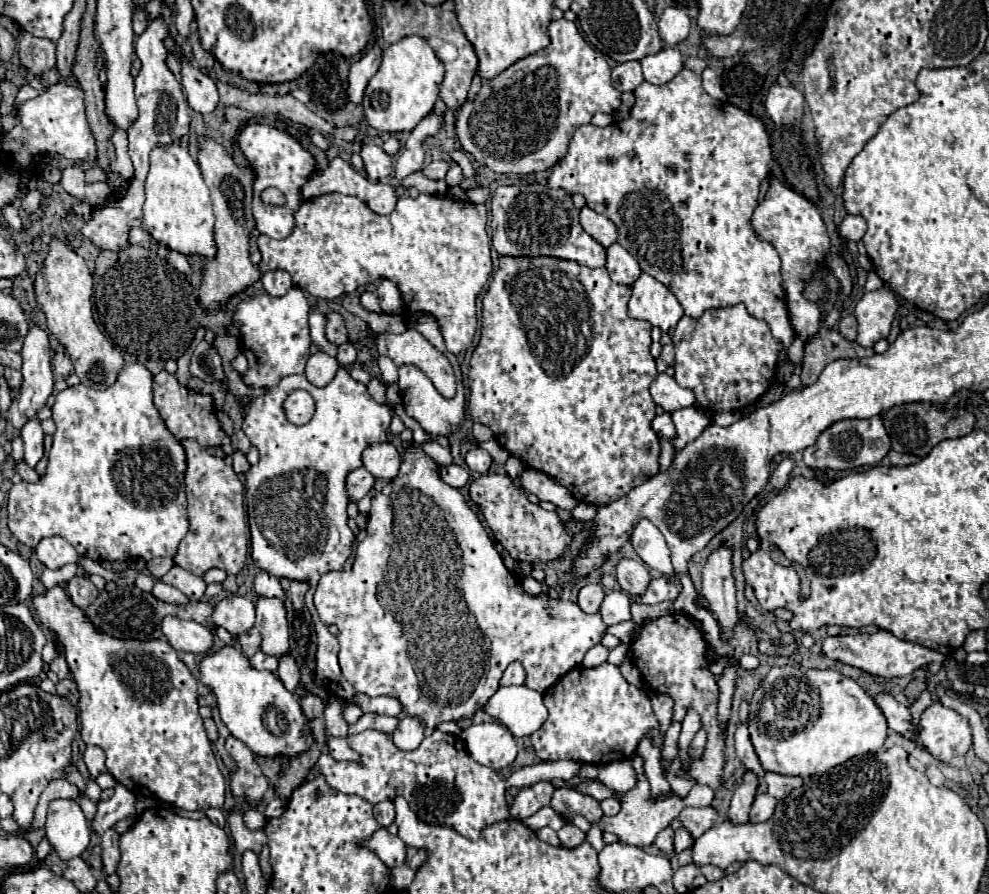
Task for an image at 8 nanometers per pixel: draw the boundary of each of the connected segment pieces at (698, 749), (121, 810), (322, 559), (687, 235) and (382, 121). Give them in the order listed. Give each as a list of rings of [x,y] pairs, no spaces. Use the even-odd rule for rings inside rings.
[[[701,729],[697,735],[695,735],[695,739],[691,741],[691,757],[693,759],[697,759],[697,757],[701,757],[701,753],[703,753],[703,747],[705,747],[705,731]]]
[[[121,783],[115,785],[115,795],[109,801],[103,801],[97,805],[97,813],[91,821],[91,829],[97,835],[103,835],[105,829],[113,827],[117,821],[127,819],[127,817],[137,817],[135,811],[135,795],[125,789]]]
[[[339,369],[335,379],[325,387],[309,385],[303,375],[283,377],[267,395],[251,403],[241,429],[251,439],[251,445],[259,449],[259,463],[251,465],[245,473],[253,563],[273,577],[293,579],[293,561],[297,561],[297,581],[309,583],[305,605],[313,615],[317,631],[317,677],[325,683],[329,695],[355,703],[365,713],[397,717],[403,705],[395,697],[367,697],[347,683],[337,663],[337,637],[321,623],[313,605],[313,593],[321,575],[341,571],[355,547],[355,535],[347,525],[349,497],[345,479],[353,469],[361,467],[361,453],[367,445],[387,439],[391,417],[393,411],[389,405],[373,401],[363,383],[351,379],[349,371]],[[295,389],[305,389],[317,403],[317,411],[307,425],[293,425],[285,417],[283,401]]]
[[[681,69],[669,83],[665,85],[653,85],[643,81],[635,91],[635,105],[631,109],[631,115],[619,123],[611,123],[607,127],[595,127],[595,125],[581,125],[571,143],[569,143],[569,151],[567,155],[551,169],[549,175],[549,187],[553,189],[565,189],[569,195],[579,193],[585,197],[587,207],[591,207],[593,211],[597,211],[599,215],[605,215],[607,219],[611,219],[617,227],[617,243],[621,243],[631,255],[633,259],[639,263],[641,271],[649,273],[651,277],[655,277],[657,281],[661,281],[681,303],[681,307],[685,309],[685,315],[689,317],[701,317],[701,313],[705,309],[713,309],[713,307],[729,307],[729,305],[737,305],[737,303],[745,303],[747,311],[769,323],[771,333],[783,341],[783,351],[789,349],[791,341],[795,339],[795,331],[791,327],[789,321],[789,313],[787,313],[787,303],[785,303],[785,291],[781,289],[781,259],[777,255],[777,251],[773,249],[773,245],[769,245],[767,241],[761,241],[755,237],[753,227],[751,227],[751,215],[753,209],[757,207],[757,197],[759,197],[759,185],[763,179],[769,177],[769,163],[773,161],[771,155],[771,141],[769,135],[763,127],[763,123],[753,117],[751,113],[745,113],[741,109],[735,109],[733,115],[727,113],[727,105],[713,99],[711,95],[705,93],[703,85],[701,85],[701,77],[695,75],[689,69]]]
[[[403,37],[383,51],[379,71],[369,79],[363,97],[365,119],[371,127],[387,133],[409,133],[421,117],[433,111],[443,81],[443,63],[421,37]]]

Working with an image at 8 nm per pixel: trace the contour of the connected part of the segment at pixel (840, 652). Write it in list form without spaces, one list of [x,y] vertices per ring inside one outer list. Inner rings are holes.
[[[879,631],[879,633],[873,633],[873,635],[867,635],[867,633],[855,633],[855,635],[837,635],[837,637],[827,637],[823,641],[823,653],[829,657],[829,659],[835,659],[835,661],[841,661],[845,665],[851,665],[851,667],[857,667],[865,673],[871,673],[871,675],[879,675],[879,677],[901,677],[901,675],[909,675],[913,673],[915,669],[923,667],[923,665],[929,665],[931,661],[939,661],[943,663],[943,655],[933,651],[933,649],[927,649],[923,645],[917,645],[917,643],[909,643],[909,641],[901,641],[897,639],[893,633],[889,631]]]

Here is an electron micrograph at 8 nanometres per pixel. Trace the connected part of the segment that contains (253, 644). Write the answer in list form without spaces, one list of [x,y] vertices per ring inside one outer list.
[[[253,627],[253,629],[249,629],[249,633],[237,637],[237,641],[241,643],[243,653],[245,653],[247,657],[251,657],[251,655],[255,655],[255,653],[259,651],[259,647],[261,647],[261,633]]]

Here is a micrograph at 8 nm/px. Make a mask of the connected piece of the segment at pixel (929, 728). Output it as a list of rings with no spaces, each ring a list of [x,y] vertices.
[[[939,701],[931,703],[917,725],[917,745],[931,757],[949,765],[953,757],[965,755],[971,747],[971,727],[957,711],[943,707]]]

